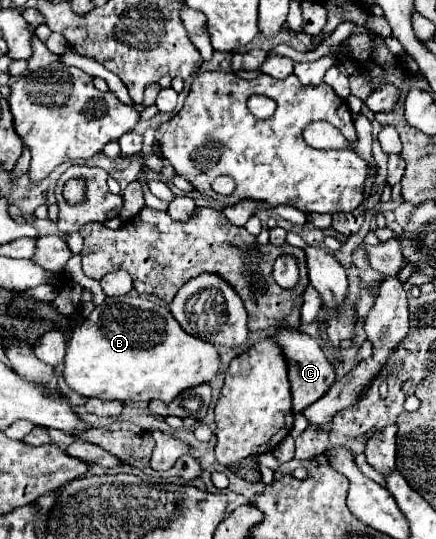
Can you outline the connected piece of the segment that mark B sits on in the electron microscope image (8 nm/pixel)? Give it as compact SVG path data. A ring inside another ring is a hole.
M127 294L121 298L107 296L103 304L95 306L95 310L73 328L71 338L67 340L63 364L63 380L73 392L85 398L123 402L143 402L155 398L171 402L179 392L209 382L219 372L219 356L213 344L189 336L165 304L155 304L141 296L131 298Z

